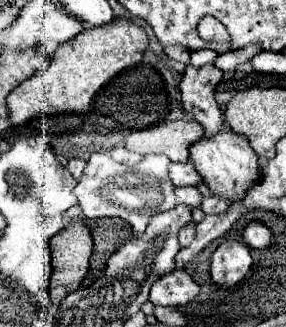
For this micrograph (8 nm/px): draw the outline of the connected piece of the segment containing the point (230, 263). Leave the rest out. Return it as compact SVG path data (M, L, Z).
M225 241L211 257L211 279L221 287L233 287L249 273L251 265L253 257L247 245L239 241Z

